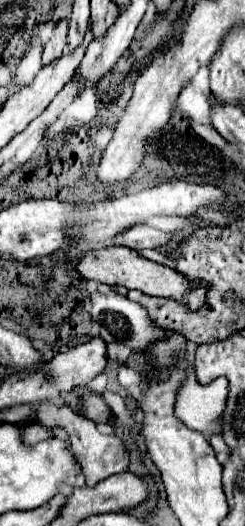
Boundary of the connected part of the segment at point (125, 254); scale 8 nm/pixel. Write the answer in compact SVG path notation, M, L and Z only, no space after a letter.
M104 247L104 249L86 251L82 259L76 263L76 271L84 279L94 279L106 285L124 285L126 289L138 289L146 295L170 297L180 303L186 303L190 309L198 309L206 299L206 287L196 287L196 289L188 287L188 281L184 279L184 275L160 263L142 259L134 249L128 249L128 247Z

